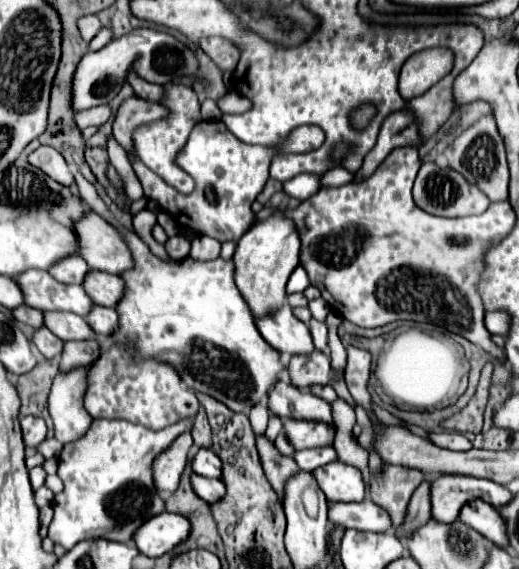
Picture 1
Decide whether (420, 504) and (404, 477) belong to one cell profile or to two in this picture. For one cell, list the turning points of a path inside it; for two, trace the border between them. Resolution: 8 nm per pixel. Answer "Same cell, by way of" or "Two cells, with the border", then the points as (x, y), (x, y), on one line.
Two cells, with the border (404, 524), (409, 512), (411, 497), (416, 488), (427, 477)

